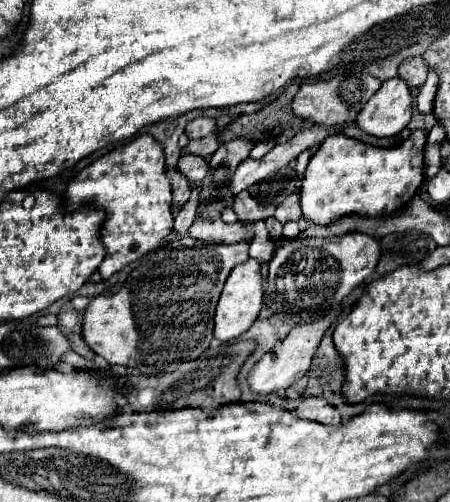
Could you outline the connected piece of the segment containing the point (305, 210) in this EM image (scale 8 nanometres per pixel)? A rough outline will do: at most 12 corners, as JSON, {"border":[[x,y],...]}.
{"border":[[422,130],[398,148],[328,136],[302,180],[302,216],[402,208],[424,180]]}

